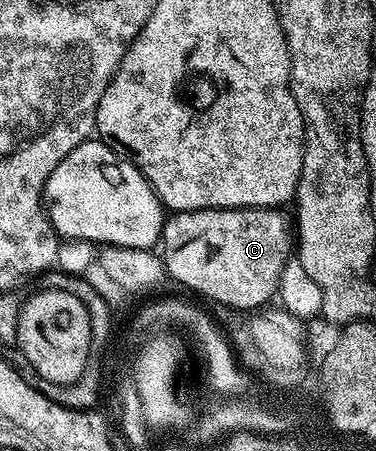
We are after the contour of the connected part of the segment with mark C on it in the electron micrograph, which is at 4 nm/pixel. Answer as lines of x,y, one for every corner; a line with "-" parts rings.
278,208
274,209
194,209
188,213
172,212
163,222
163,236
161,238
161,256
166,276
171,277
179,285
216,301
219,305
228,305
231,309
243,309
241,311
255,311
268,304
270,297
276,296
279,288
279,279
283,264
287,261
289,250
287,250
287,221
282,217

